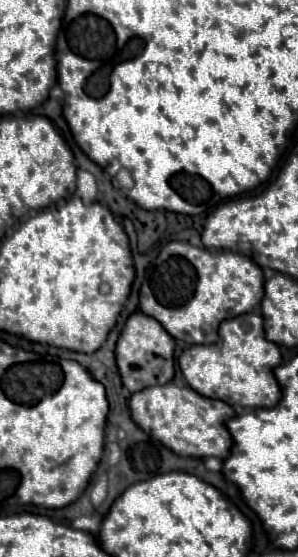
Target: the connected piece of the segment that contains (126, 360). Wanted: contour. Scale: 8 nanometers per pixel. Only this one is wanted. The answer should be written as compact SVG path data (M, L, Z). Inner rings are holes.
M135 312L127 318L125 328L117 340L115 348L115 358L117 358L117 368L123 386L129 392L139 392L145 386L161 386L171 382L175 368L173 368L173 352L175 352L175 340L165 332L165 328L153 320L151 316L145 316L141 312ZM145 366L151 370L151 380L145 380Z

